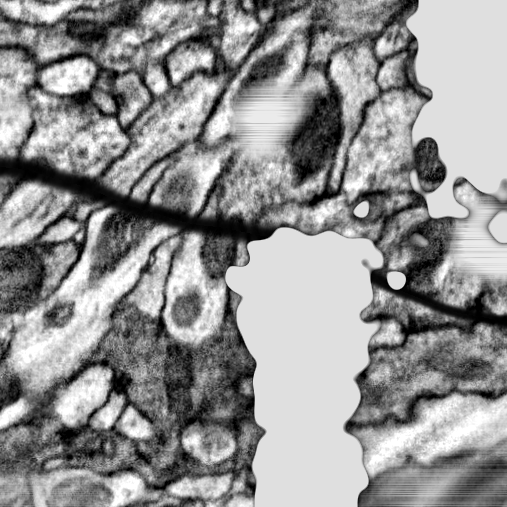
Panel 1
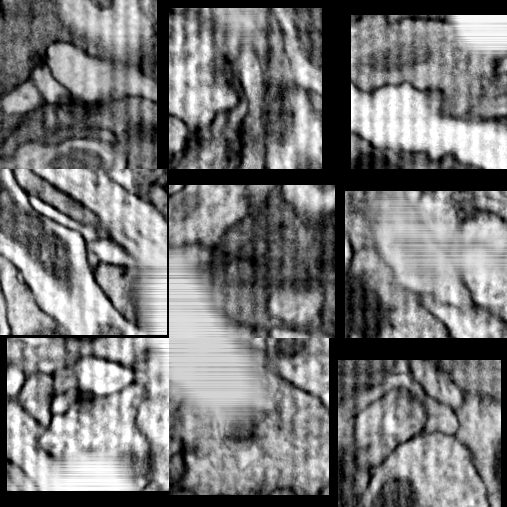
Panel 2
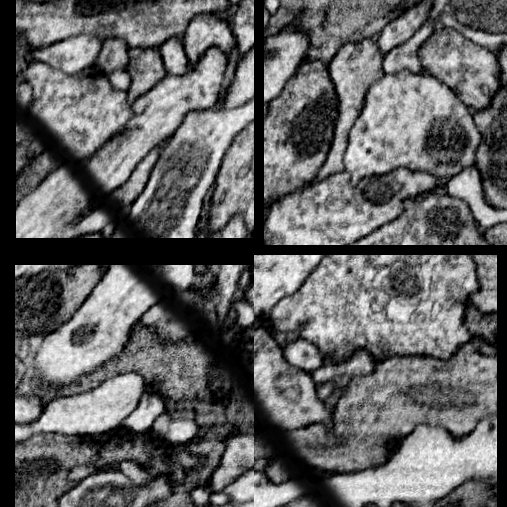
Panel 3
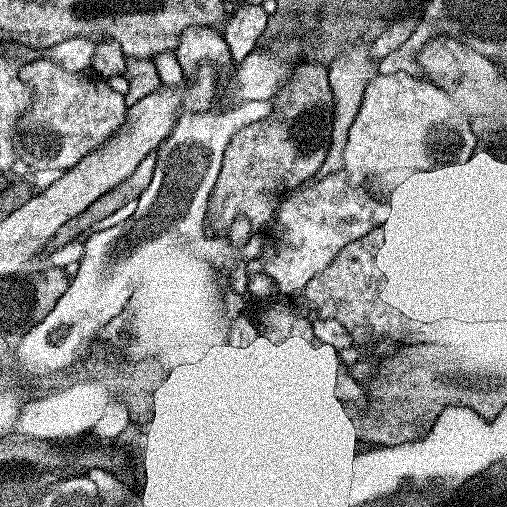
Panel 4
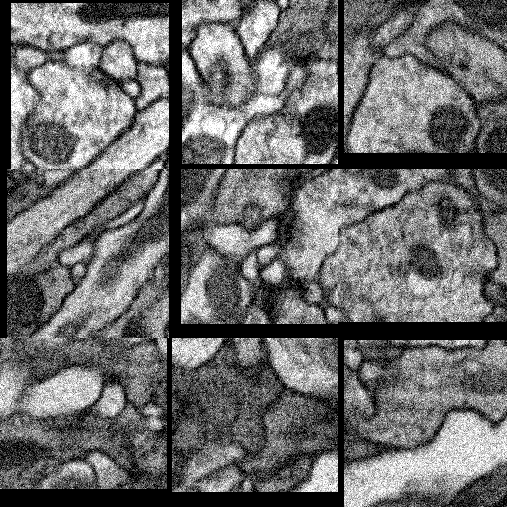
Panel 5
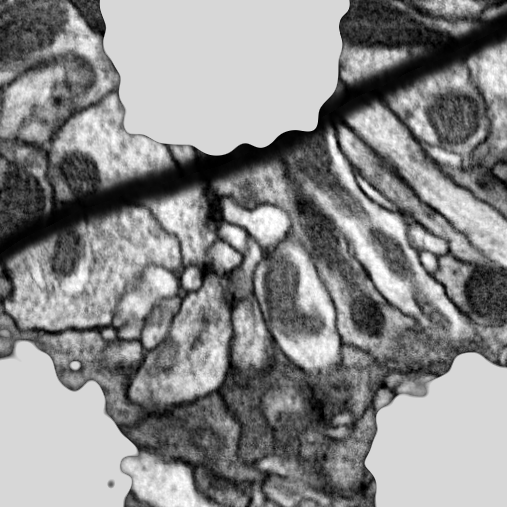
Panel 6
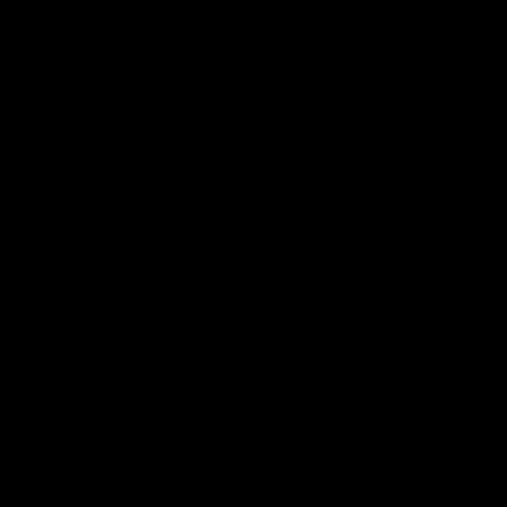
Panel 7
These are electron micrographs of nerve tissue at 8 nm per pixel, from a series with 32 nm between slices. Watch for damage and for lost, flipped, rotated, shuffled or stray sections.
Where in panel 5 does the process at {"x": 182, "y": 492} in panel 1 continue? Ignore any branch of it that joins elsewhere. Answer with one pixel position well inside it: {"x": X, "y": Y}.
{"x": 217, "y": 485}

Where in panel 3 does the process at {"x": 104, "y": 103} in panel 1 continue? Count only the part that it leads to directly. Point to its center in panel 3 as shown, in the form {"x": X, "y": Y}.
{"x": 117, "y": 78}

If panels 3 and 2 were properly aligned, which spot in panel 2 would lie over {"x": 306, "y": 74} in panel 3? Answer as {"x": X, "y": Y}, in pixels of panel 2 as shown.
{"x": 375, "y": 263}

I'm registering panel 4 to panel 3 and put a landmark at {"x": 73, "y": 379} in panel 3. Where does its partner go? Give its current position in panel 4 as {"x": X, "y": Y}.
{"x": 45, "y": 381}

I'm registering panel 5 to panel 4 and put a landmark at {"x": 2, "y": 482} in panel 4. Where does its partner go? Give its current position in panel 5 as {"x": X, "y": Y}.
{"x": 0, "y": 464}

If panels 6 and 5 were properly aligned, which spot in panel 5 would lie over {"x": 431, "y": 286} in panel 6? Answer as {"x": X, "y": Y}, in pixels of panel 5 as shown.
{"x": 76, "y": 298}

